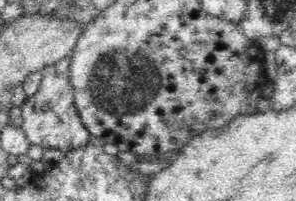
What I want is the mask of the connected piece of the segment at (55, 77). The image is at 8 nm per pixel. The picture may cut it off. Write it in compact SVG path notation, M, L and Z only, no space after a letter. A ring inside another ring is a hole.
M55 66L43 69L43 82L39 85L36 95L29 98L22 107L22 130L30 144L39 147L59 149L67 153L87 145L91 136L85 129L77 105L73 100L73 86L68 75L58 75Z

